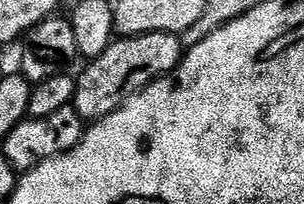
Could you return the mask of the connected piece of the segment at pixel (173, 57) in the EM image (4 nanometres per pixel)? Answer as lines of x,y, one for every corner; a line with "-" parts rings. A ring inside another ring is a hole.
138,34
132,38
120,37
112,41
101,56
90,59
75,78
74,108
85,120
109,116
123,104
127,95
136,87
148,86
163,75
178,68
183,60
185,47
177,34

